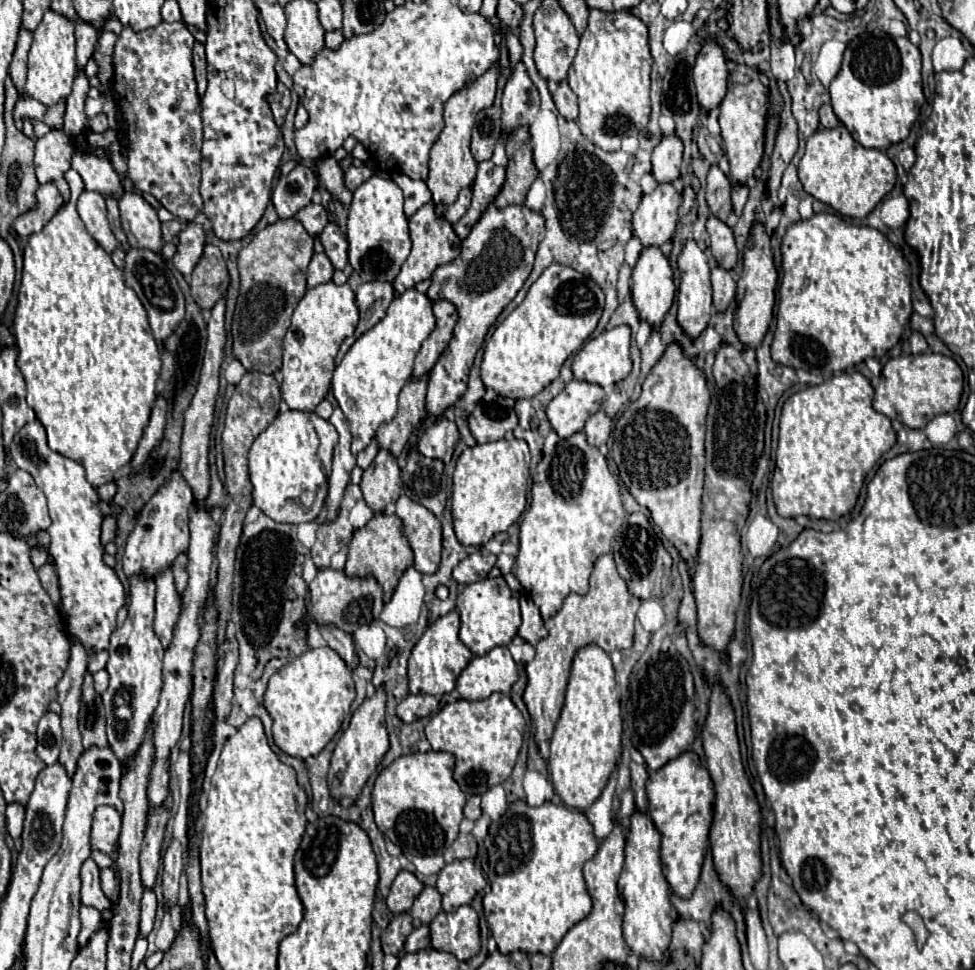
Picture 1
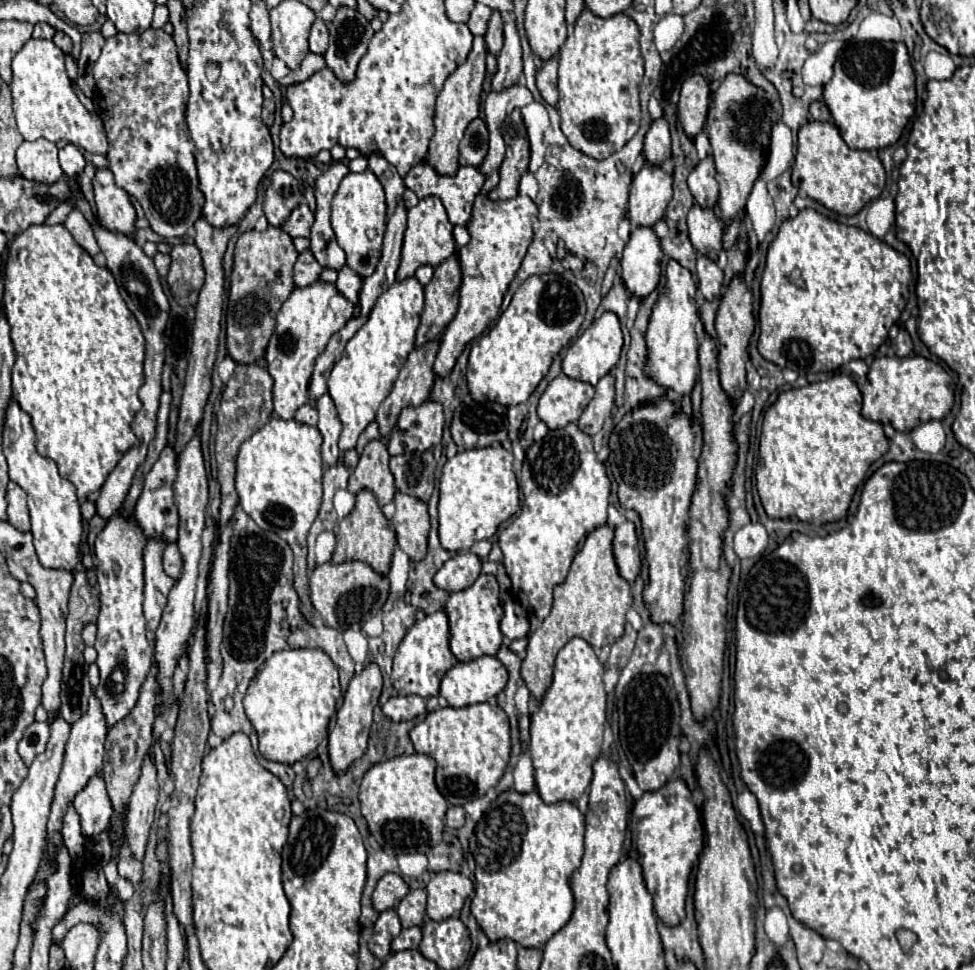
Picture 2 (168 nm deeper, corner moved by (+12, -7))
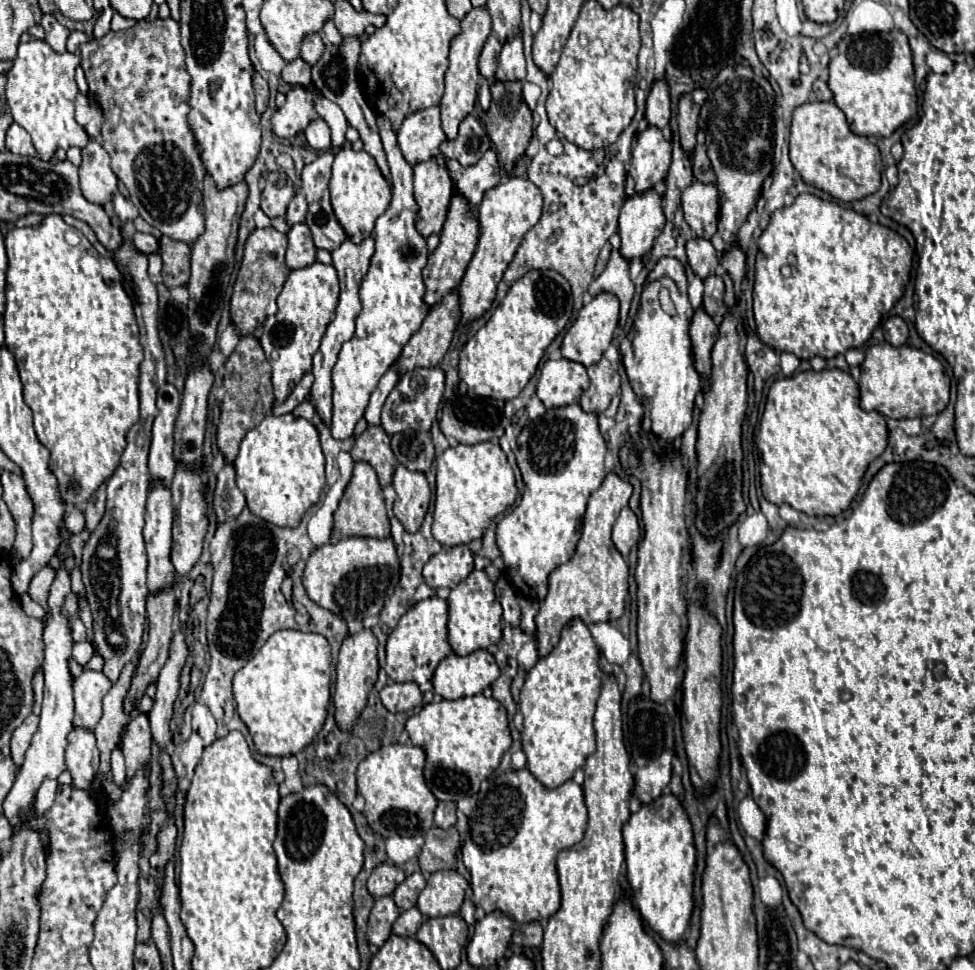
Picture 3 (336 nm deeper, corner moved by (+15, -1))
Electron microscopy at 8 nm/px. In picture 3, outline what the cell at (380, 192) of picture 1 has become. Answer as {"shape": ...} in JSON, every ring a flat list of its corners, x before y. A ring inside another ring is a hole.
{"shape":[[344,144,332,164,332,178,330,178,330,198,332,198,332,208,336,212,338,222,342,224,344,232,354,240,362,242,368,238,374,230,374,222,384,210,388,208,388,202,392,198,392,190,388,180,382,176,376,160,364,152,364,150,352,150,352,144]]}

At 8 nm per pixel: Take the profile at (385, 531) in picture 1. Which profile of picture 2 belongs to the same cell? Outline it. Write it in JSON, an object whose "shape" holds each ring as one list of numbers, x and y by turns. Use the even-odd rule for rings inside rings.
{"shape":[[363,490,357,494,357,504,355,504,353,512,337,524,337,548,335,548,331,562,343,564,347,560,363,560,375,572,385,576,389,572,395,546,397,546,395,530,389,526,389,520,381,514,381,508,379,508,375,496,367,490]]}

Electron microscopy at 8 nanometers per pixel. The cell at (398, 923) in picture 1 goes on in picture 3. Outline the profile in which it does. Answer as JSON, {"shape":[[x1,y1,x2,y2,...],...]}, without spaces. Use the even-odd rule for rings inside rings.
{"shape":[[392,896,376,898,370,918,368,918,368,930,366,930,368,942,382,946,388,940,388,936,392,934,392,924,398,918,398,914,400,914,400,910,396,908]]}

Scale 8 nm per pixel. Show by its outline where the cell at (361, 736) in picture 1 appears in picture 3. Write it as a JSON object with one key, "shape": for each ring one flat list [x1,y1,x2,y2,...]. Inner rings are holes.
{"shape":[[362,628,356,634,344,638,340,646,340,656,336,664,336,692,334,692,334,706,336,706,336,722,342,730,352,730,354,718,364,710,368,692,372,690,376,676,378,676,378,660,376,660,376,638,372,630]]}

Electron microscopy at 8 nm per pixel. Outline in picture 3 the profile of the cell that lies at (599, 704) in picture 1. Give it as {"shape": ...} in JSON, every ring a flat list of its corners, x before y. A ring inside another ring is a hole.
{"shape":[[574,618,562,628,558,646,548,656,542,656,526,674,520,692,520,710,524,716,522,748,528,758,528,770,546,788,556,788,570,780,596,750,592,720,602,686,598,658,600,654,588,626,580,618]]}

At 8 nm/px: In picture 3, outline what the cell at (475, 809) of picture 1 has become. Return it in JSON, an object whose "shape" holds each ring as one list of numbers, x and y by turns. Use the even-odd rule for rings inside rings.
{"shape":[[438,802,434,810,434,824,438,828,450,828,456,822,456,804,454,802]]}

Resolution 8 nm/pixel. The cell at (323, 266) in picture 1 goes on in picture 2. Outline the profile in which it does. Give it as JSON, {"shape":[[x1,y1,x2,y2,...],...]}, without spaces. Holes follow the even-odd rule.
{"shape":[[309,250,301,252,297,262,295,262,295,274,293,274,293,280,295,280,295,286,297,288,305,288,305,286,311,286,319,280,321,276,321,266,319,262,313,258,313,254]]}

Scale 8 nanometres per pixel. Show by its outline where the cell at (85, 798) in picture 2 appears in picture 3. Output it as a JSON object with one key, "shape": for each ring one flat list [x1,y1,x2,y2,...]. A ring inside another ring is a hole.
{"shape":[[72,728,72,734,68,734,68,762,66,768,72,774,72,784,76,788,88,788,98,770,100,752,96,748,96,738,90,730,76,730]]}

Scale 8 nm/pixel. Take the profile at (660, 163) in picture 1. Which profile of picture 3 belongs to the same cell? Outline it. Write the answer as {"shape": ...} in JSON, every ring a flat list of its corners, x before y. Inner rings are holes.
{"shape":[[654,80,652,90,646,100,646,118,648,124,664,128,670,120,670,88,666,80]]}

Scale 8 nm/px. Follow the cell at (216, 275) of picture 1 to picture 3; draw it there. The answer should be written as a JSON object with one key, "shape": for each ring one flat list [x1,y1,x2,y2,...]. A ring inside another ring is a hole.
{"shape":[[168,236,160,238,162,256,162,282,172,286,186,286,190,278,190,246,184,242,174,242]]}

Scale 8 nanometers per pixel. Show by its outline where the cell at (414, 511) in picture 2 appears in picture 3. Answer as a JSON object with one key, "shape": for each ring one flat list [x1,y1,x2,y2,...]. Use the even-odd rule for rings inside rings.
{"shape":[[398,464,392,484,398,494,394,502,394,514,404,524,406,532,416,532,424,522,424,514,430,502,428,480,424,474,410,472]]}

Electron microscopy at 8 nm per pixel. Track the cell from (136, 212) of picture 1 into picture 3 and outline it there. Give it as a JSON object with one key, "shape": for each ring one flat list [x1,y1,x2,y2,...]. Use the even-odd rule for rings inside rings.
{"shape":[[90,138,88,146,82,148,82,164,78,174,84,198,94,204,104,206,118,190,118,178,110,168,110,156,94,138]]}

